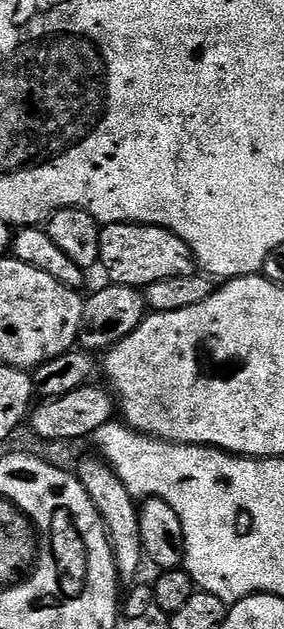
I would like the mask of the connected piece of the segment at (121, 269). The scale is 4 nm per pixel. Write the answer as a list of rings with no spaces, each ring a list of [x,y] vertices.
[[[112,222],[102,226],[100,232],[100,256],[98,257],[101,269],[106,269],[106,274],[111,283],[115,286],[136,286],[145,288],[156,284],[156,280],[168,280],[172,276],[184,276],[185,274],[193,274],[196,270],[194,254],[188,248],[188,244],[184,240],[180,240],[180,236],[176,236],[171,230],[165,230],[163,226],[144,226],[136,222]]]

